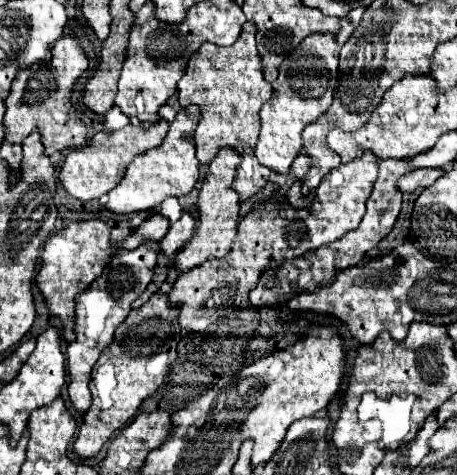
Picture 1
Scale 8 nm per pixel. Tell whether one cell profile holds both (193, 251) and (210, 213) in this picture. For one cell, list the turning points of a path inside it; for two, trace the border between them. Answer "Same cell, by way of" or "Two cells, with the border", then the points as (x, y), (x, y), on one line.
Same cell, by way of (203, 233)

